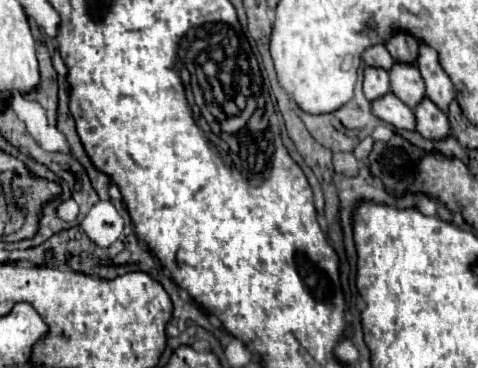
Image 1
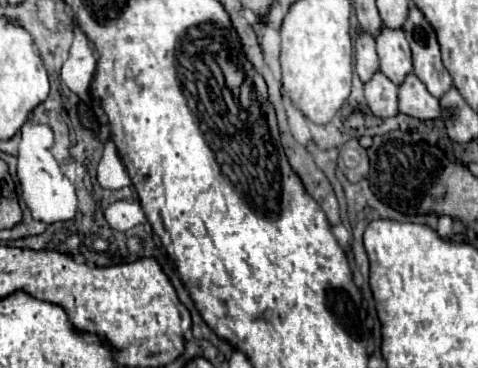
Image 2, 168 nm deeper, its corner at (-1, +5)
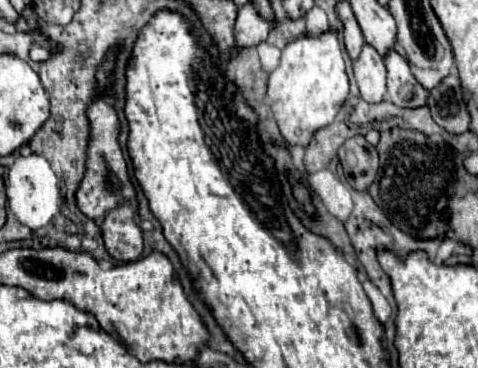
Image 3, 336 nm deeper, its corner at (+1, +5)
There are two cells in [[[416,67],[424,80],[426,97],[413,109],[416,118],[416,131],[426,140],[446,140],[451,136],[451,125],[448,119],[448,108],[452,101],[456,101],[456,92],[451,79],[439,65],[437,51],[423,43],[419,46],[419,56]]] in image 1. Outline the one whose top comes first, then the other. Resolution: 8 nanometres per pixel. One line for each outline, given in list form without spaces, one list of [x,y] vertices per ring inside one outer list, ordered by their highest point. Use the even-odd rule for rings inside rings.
[[[420,43],[416,67],[424,80],[426,97],[442,112],[448,113],[452,101],[456,101],[456,92],[451,79],[439,65],[437,51]]]
[[[423,98],[413,112],[416,131],[426,140],[446,140],[451,136],[448,113],[442,112],[429,98]]]

